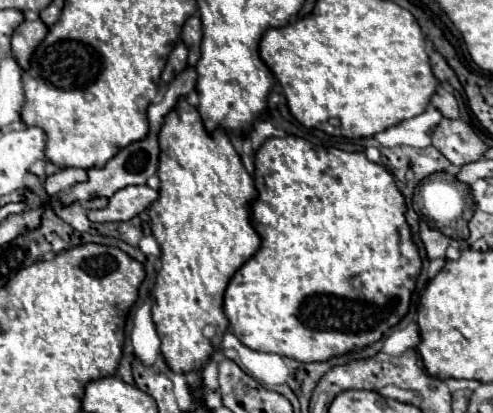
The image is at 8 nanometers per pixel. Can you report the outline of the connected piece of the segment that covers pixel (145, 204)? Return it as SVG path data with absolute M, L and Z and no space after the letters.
M147 184L143 186L127 186L117 190L105 208L89 210L87 216L91 222L123 222L147 210L157 200L157 190L151 190Z

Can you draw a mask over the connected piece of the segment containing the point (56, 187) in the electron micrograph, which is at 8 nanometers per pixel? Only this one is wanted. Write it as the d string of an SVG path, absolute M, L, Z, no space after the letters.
M81 168L61 170L61 172L57 172L57 174L47 176L47 180L45 180L45 192L47 192L47 196L57 196L59 192L69 190L73 184L83 182L85 178L87 178L87 172L81 170Z

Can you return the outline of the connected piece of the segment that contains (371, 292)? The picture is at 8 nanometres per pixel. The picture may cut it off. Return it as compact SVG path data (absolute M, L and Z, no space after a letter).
M285 136L285 138L265 140L263 146L255 152L253 180L255 180L257 198L251 202L251 224L261 236L261 248L235 272L235 276L231 278L225 290L225 304L223 304L231 330L245 346L259 352L273 352L279 356L287 356L299 362L319 362L351 350L361 350L363 346L377 342L391 326L395 326L407 314L411 292L415 288L415 280L421 270L421 258L417 246L411 240L411 230L405 222L405 200L385 166L369 162L363 152L319 148L303 138Z

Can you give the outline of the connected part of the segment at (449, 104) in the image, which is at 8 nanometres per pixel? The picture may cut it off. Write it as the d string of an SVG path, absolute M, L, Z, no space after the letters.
M437 86L431 104L445 116L445 118L459 118L459 108L457 108L457 100L451 92L443 90L443 86Z

